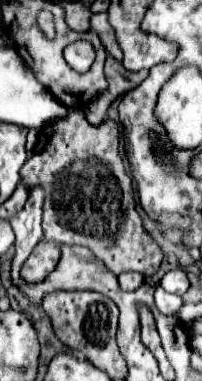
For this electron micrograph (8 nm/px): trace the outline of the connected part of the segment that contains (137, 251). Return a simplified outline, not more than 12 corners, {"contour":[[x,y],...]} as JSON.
{"contour":[[81,109],[39,131],[23,165],[45,189],[45,235],[21,269],[37,283],[61,245],[115,275],[149,277],[119,125]]}

